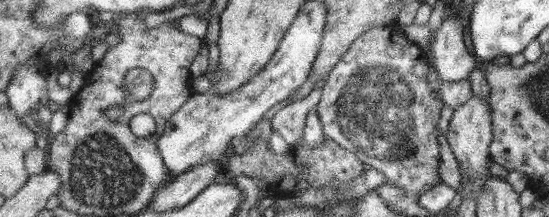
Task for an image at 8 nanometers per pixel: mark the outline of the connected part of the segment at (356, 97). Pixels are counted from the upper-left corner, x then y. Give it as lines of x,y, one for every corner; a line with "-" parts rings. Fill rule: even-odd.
392,23
391,25
386,25
386,26
380,26
380,27
374,27
373,29
370,29
370,31
366,31
362,37
359,37
354,43
353,47
349,49
347,54
342,58
342,61
337,65
336,68
334,68
333,73
329,76
327,85
323,88
323,97
322,101
317,105
318,112
320,112
320,116
322,116
322,122
324,122
324,129
325,129
325,134
327,137
330,137
342,144
344,148
348,148
350,151
353,151
354,153
357,153
362,160
366,162
366,164
370,165
370,167
377,169
378,171
381,171
384,173
386,178
388,179
388,183
390,183
392,186
397,186
406,193
406,195
410,195
410,197
418,197
424,191
434,187
436,185
437,180
440,178
440,175
438,175
438,166
440,166
440,143
438,141
438,135
436,133
437,130
437,124
439,123
440,119
440,108
442,108
442,101
441,99
438,99
438,95
436,93
432,92
432,89
430,89
430,85
428,84
427,78
428,78
428,61
427,61
427,56
423,54
423,50
420,49
416,44
408,41
406,37
404,37
404,33
400,31
400,28
394,29

